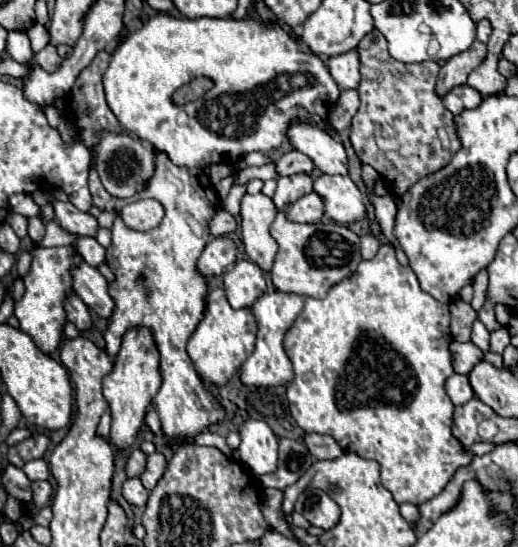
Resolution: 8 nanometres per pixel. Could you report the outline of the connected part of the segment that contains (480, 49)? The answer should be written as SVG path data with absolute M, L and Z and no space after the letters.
M485 19L479 21L477 23L477 37L475 37L473 45L467 51L459 53L455 59L449 59L441 67L441 73L439 73L439 79L437 79L437 95L445 95L449 89L453 89L461 83L467 83L469 73L475 67L479 67L481 61L487 55L489 35L491 35L489 21L485 21Z

